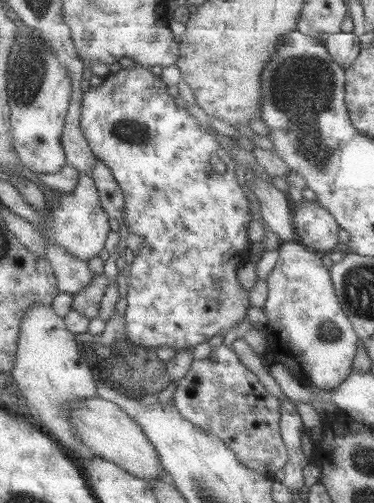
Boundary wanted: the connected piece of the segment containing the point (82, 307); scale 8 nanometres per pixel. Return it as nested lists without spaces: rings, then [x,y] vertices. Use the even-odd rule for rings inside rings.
[[[95,273],[93,283],[91,283],[87,289],[81,291],[81,293],[74,295],[72,309],[87,314],[91,319],[101,317],[102,303],[111,283],[109,277],[104,273]]]

